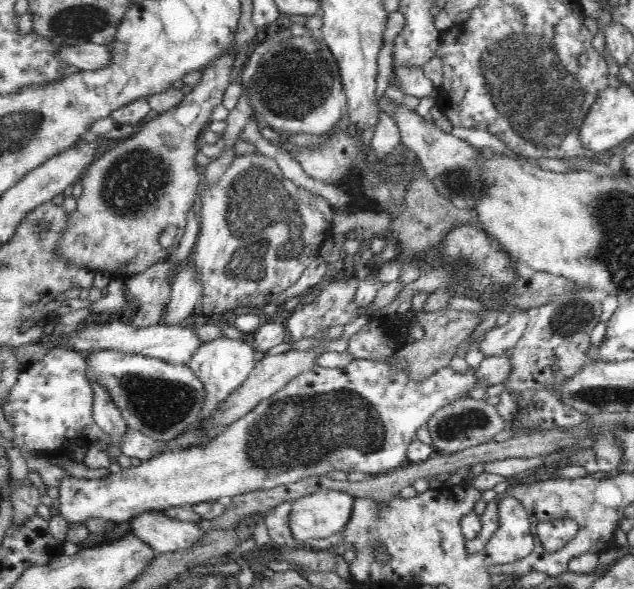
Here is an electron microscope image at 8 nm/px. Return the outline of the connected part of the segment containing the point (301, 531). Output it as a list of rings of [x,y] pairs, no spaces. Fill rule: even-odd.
[[[321,491],[293,502],[289,526],[297,546],[340,533],[348,523],[354,496],[340,491]]]

